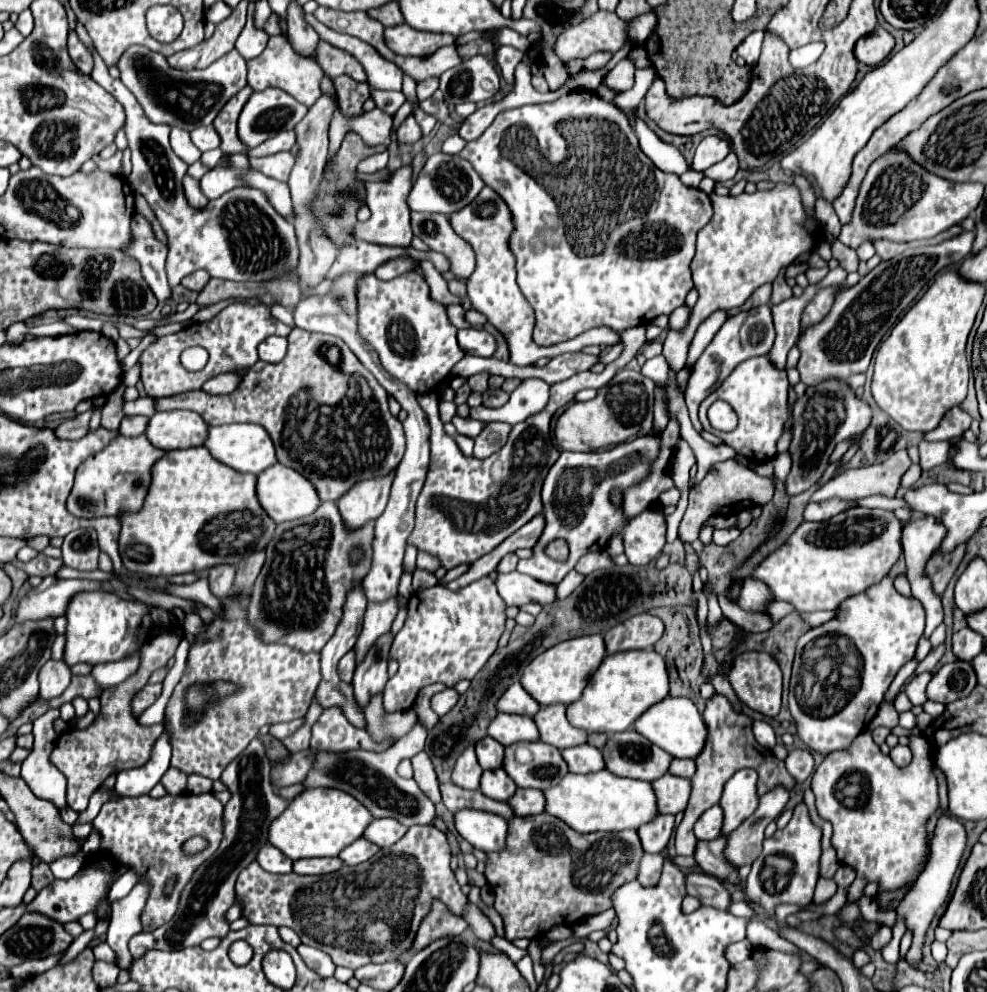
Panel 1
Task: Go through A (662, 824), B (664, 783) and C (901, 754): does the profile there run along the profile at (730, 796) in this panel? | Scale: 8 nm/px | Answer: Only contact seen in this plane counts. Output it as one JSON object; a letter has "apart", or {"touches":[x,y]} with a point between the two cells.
{"A":"apart","B":"apart","C":"apart"}

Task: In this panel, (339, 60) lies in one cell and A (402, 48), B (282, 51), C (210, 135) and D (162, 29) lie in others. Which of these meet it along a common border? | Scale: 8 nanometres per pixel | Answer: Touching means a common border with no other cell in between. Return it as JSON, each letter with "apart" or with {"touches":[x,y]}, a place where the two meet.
{"A":"apart","B":{"touches":[318,65]},"C":"apart","D":"apart"}

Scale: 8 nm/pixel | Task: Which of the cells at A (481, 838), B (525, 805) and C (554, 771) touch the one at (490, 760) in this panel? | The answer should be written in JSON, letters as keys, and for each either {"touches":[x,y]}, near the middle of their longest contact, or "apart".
{"A":"apart","B":"apart","C":{"touches":[503,757]}}

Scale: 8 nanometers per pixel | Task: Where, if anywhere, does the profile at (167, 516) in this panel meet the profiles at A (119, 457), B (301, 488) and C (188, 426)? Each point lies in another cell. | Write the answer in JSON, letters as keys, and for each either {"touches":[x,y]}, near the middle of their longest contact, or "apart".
{"A":{"touches":[147,491]},"B":{"touches":[260,504]},"C":{"touches":[185,448]}}

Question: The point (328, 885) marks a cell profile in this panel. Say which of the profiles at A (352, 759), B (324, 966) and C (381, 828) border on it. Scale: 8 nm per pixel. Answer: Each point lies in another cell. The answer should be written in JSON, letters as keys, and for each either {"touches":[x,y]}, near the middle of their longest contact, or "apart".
{"A":{"touches":[420,824]},"B":{"touches":[322,951]},"C":{"touches":[397,841]}}

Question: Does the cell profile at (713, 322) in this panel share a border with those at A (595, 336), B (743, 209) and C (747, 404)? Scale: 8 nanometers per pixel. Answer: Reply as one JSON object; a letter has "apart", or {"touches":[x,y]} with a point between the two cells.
{"A":"apart","B":{"touches":[696,330]},"C":"apart"}

